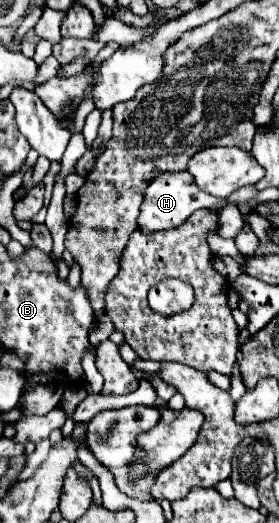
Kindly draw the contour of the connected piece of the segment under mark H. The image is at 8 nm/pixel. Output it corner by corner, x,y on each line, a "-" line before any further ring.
187,170
161,172
155,180
149,182
149,186
145,190
145,200
141,204
141,214
137,218
137,224
139,224
139,228
143,228
143,232
169,230
169,228
177,228
179,224
183,224
199,208
217,208
217,210
221,210
221,208
229,205
239,206
255,201
257,195
258,191
255,186
244,186
236,190
227,200
219,200
215,196
207,196
205,192
201,192

